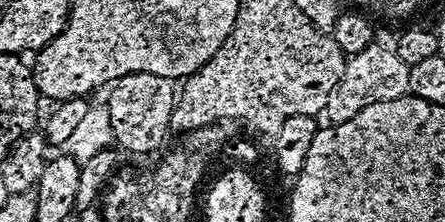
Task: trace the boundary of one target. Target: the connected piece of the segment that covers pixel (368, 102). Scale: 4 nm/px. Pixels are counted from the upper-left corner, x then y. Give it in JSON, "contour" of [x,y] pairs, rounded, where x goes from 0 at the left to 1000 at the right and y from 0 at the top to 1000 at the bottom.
{"contour":[[[856,189],[827,207],[827,225],[809,225],[809,243],[784,257],[773,297],[773,333],[755,387],[751,423],[737,441],[721,518],[735,563],[771,559],[782,532],[800,532],[818,477],[836,477],[845,459],[881,459],[917,419],[917,333],[921,302],[885,239],[883,212],[865,216]]]}

